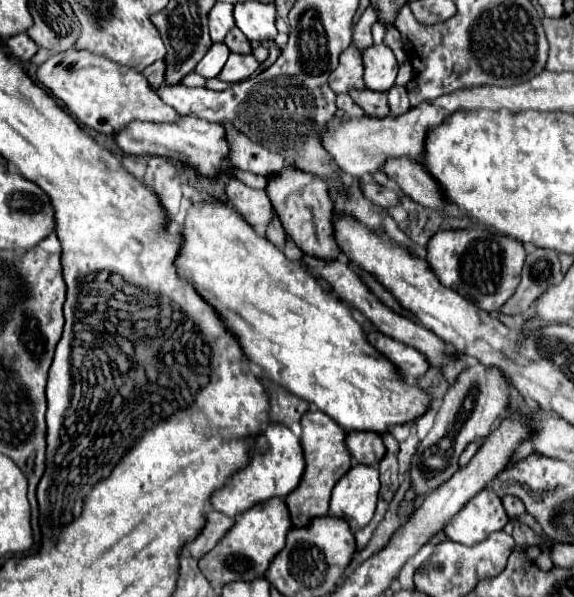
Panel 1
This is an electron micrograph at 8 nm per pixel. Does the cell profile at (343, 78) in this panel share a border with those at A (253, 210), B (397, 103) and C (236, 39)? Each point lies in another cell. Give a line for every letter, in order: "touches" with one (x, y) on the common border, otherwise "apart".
A: apart
B: apart
C: apart

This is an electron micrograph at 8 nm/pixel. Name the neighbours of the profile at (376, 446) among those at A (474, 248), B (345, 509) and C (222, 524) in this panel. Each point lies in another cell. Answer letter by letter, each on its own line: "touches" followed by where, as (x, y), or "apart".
A: apart
B: touches (364, 464)
C: apart

